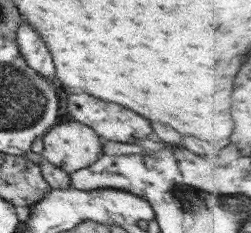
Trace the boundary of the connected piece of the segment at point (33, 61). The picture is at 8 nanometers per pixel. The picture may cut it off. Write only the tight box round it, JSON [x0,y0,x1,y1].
[17,23,54,81]

